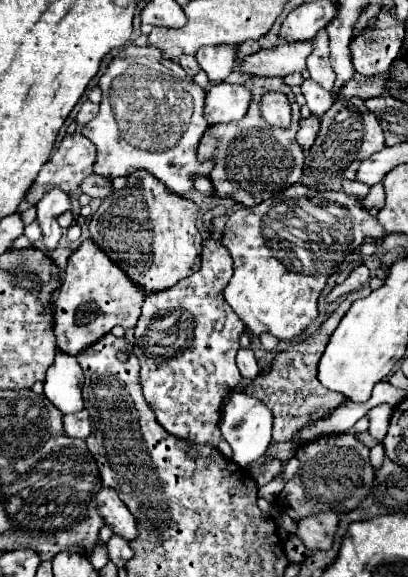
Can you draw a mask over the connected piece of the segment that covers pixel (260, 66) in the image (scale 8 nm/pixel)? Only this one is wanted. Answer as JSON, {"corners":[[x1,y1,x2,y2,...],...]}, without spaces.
{"corners":[[282,42,274,50,260,50,246,56,238,68,248,76,286,76,292,72,302,72,306,68,306,58,312,50,312,42]]}

